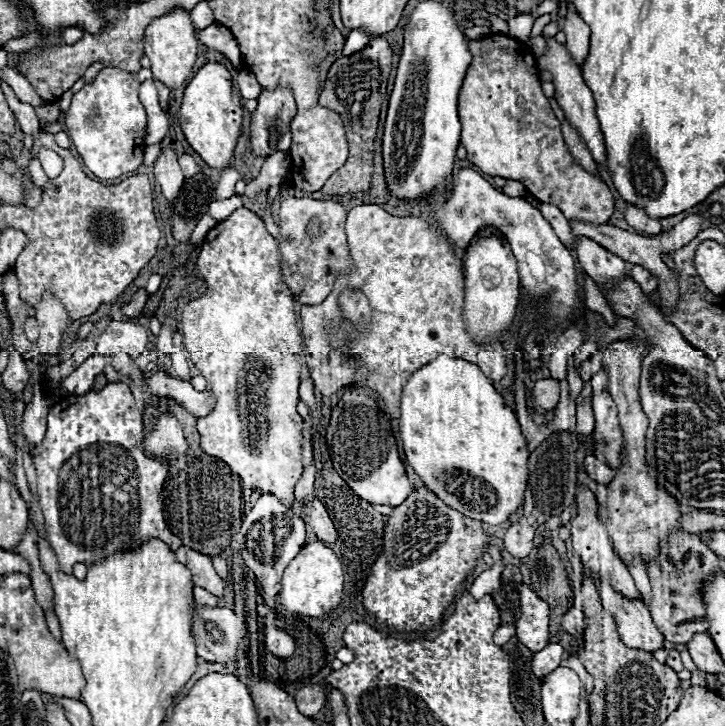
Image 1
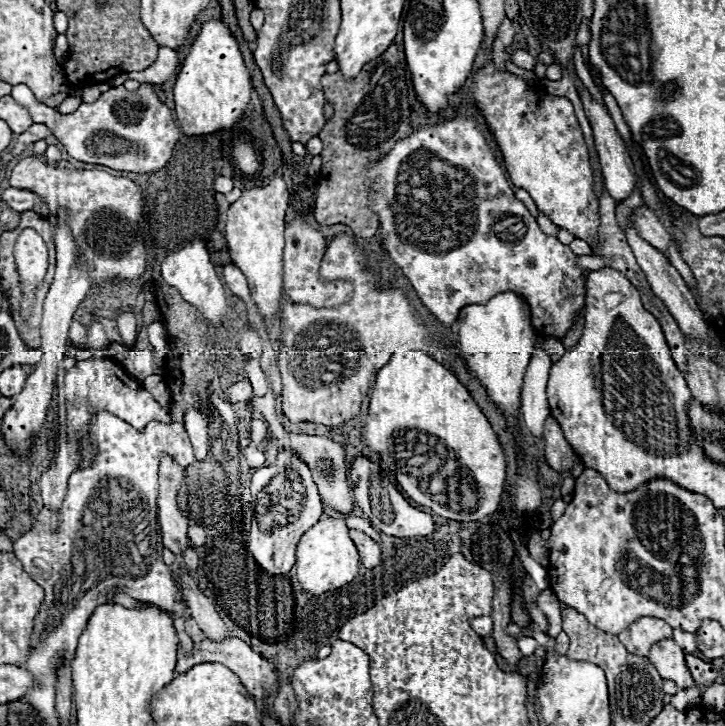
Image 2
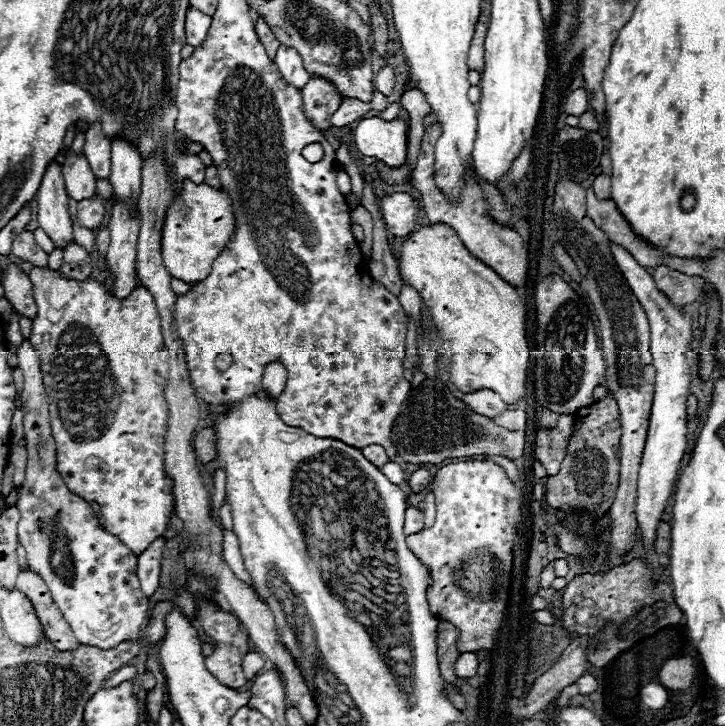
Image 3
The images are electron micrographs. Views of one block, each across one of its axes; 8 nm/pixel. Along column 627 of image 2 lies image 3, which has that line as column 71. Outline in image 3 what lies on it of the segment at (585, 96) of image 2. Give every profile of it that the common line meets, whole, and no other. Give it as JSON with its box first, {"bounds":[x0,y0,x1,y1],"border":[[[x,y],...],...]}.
{"bounds":[62,150,96,202],"border":[[[68,150],[68,154],[62,158],[62,176],[66,192],[72,200],[80,202],[96,194],[96,178],[84,154],[74,154],[74,150]]]}

